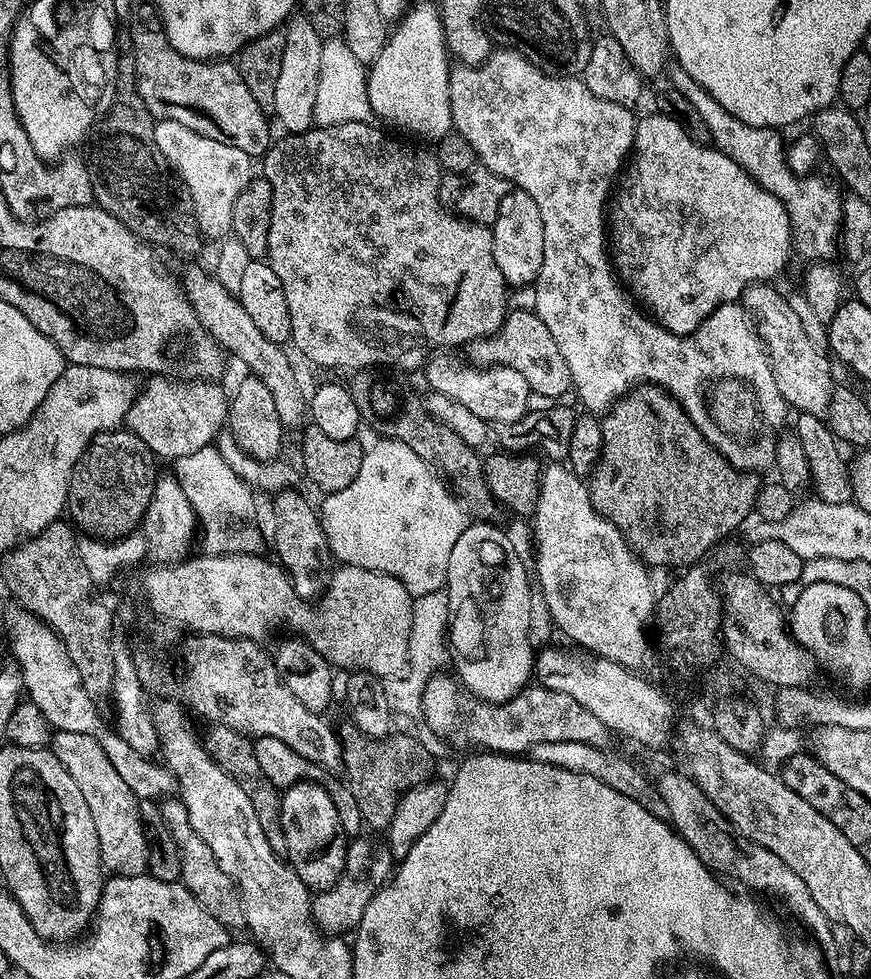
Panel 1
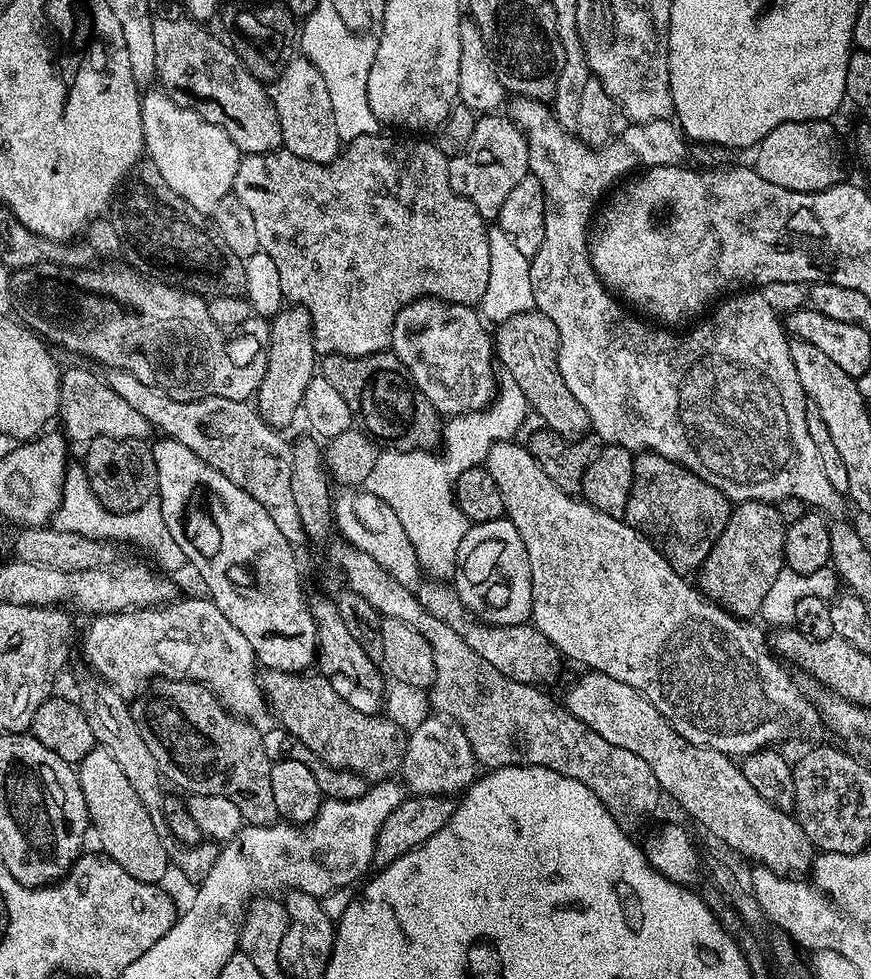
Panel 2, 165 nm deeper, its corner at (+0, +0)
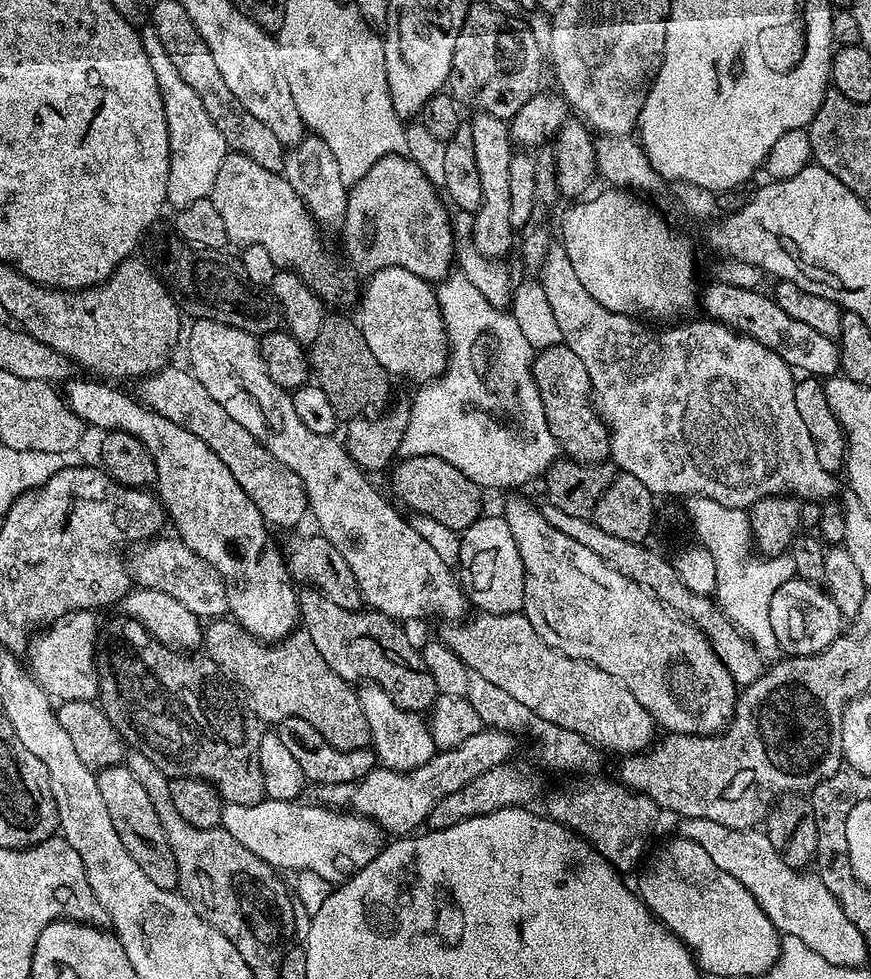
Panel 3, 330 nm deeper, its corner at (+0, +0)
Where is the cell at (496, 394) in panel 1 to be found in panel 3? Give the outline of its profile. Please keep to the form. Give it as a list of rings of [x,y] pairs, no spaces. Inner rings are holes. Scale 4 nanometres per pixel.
[[[383,267],[369,275],[369,280],[360,302],[360,312],[356,314],[363,338],[378,364],[389,375],[402,376],[414,380],[416,384],[427,383],[447,371],[450,345],[445,322],[441,316],[440,303],[437,301],[433,285],[420,275],[412,274],[402,267]]]

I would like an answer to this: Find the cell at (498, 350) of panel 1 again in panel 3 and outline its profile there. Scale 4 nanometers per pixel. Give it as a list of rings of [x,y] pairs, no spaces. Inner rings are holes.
[[[561,342],[541,348],[533,355],[532,373],[542,398],[542,410],[554,434],[559,451],[580,464],[603,464],[612,454],[612,434],[594,403],[590,374],[582,366],[582,358]]]

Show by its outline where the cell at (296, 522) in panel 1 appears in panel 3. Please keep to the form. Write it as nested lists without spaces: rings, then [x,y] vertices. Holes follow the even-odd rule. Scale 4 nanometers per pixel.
[[[365,683],[358,695],[362,714],[366,714],[366,723],[370,725],[370,746],[381,767],[408,772],[433,759],[438,749],[429,721],[421,713],[400,708],[398,702],[394,702],[394,698],[390,698],[390,694],[386,694],[386,690],[382,690],[377,684]]]

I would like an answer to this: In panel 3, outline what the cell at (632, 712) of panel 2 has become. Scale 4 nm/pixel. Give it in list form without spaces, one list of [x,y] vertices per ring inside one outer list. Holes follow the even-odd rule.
[[[523,611],[510,614],[476,614],[463,622],[448,622],[438,633],[440,643],[445,644],[454,654],[464,660],[464,664],[473,672],[497,683],[515,700],[528,706],[530,710],[554,726],[565,727],[589,740],[600,750],[609,748],[619,754],[639,754],[651,749],[657,739],[658,725],[647,710],[634,698],[634,694],[618,678],[606,674],[598,666],[585,660],[575,660],[558,650],[551,648],[530,626]]]

